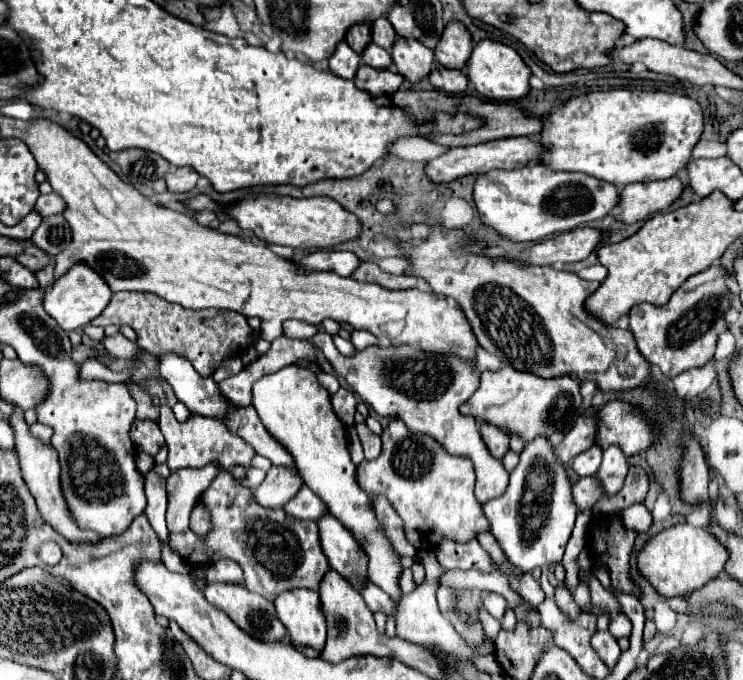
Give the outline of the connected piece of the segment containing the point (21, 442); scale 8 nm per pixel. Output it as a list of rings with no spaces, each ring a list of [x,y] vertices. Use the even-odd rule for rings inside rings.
[[[15,407],[15,413],[11,417],[11,427],[15,431],[15,449],[17,449],[17,455],[19,455],[19,463],[21,463],[21,471],[23,471],[23,479],[31,491],[31,495],[35,497],[37,501],[37,507],[39,507],[39,513],[41,517],[59,533],[63,535],[67,541],[71,543],[89,543],[89,545],[95,545],[99,543],[103,537],[97,535],[95,531],[85,531],[85,529],[79,529],[77,521],[71,517],[71,511],[65,503],[65,495],[61,491],[61,467],[59,467],[59,461],[57,461],[57,455],[53,453],[55,449],[51,449],[51,445],[43,445],[39,443],[31,433],[29,433],[29,425],[25,423],[23,419],[23,411],[19,411],[19,407]]]

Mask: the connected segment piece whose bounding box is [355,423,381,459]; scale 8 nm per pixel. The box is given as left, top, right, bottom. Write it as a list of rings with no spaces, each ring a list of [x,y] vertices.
[[[365,423],[355,425],[355,429],[357,429],[361,445],[365,449],[365,459],[375,459],[379,455],[379,451],[381,451],[381,439],[379,439],[379,435],[371,433],[371,429]]]

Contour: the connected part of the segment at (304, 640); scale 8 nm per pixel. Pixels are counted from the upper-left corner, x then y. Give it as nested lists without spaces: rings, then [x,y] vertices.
[[[305,588],[285,591],[275,599],[275,613],[295,647],[323,649],[327,627],[319,611],[319,592]]]

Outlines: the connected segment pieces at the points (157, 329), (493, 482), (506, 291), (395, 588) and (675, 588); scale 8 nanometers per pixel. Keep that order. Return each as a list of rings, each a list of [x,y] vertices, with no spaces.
[[[119,291],[113,293],[111,303],[105,307],[103,315],[99,319],[91,321],[93,325],[129,325],[137,333],[137,347],[159,355],[159,351],[171,349],[179,355],[185,355],[195,371],[203,377],[213,375],[213,371],[229,357],[237,357],[243,351],[247,351],[253,343],[251,339],[251,327],[247,325],[247,317],[225,311],[225,309],[203,309],[203,311],[187,311],[179,305],[167,303],[165,299],[153,295],[153,293],[137,293],[137,291]]]
[[[325,331],[311,337],[311,343],[321,349],[337,375],[341,375],[349,389],[355,389],[355,393],[367,405],[371,405],[377,415],[399,417],[409,431],[427,433],[439,439],[449,453],[469,457],[477,475],[475,497],[479,503],[487,503],[489,499],[503,495],[509,477],[507,471],[503,471],[503,463],[487,455],[487,447],[479,435],[475,419],[459,415],[459,405],[467,401],[469,395],[473,395],[473,391],[479,387],[475,361],[465,361],[455,355],[427,353],[411,345],[375,345],[357,351],[353,357],[345,357],[335,349],[331,335]]]
[[[431,225],[431,235],[429,235],[429,241],[427,243],[423,243],[419,247],[413,247],[413,245],[403,243],[403,247],[407,247],[407,251],[411,251],[411,255],[407,255],[407,259],[411,261],[411,271],[409,273],[411,275],[417,275],[417,277],[423,277],[437,295],[447,295],[447,297],[451,297],[461,307],[461,311],[465,313],[467,321],[471,323],[471,329],[475,331],[475,337],[477,337],[479,345],[485,351],[497,355],[501,361],[507,361],[517,371],[529,371],[529,373],[539,375],[543,379],[555,379],[555,377],[563,377],[563,375],[575,375],[579,381],[593,381],[593,383],[597,383],[597,387],[603,393],[609,393],[609,391],[631,391],[635,387],[645,387],[651,381],[651,367],[643,359],[643,355],[639,355],[639,351],[635,351],[635,339],[631,339],[631,331],[619,329],[619,327],[607,327],[603,321],[599,321],[597,317],[593,317],[585,309],[585,299],[591,293],[597,291],[599,283],[583,281],[575,273],[557,271],[553,267],[515,267],[515,263],[511,263],[511,261],[497,261],[493,265],[493,261],[489,257],[485,257],[485,255],[473,255],[473,253],[463,253],[463,251],[453,251],[451,245],[455,245],[459,239],[465,239],[465,233],[461,229],[447,229],[447,227],[441,227],[441,225]]]
[[[290,365],[276,373],[259,379],[253,387],[253,407],[257,409],[263,425],[279,443],[283,443],[295,459],[303,483],[323,501],[333,517],[337,517],[347,531],[357,539],[361,549],[369,557],[367,575],[369,581],[381,587],[391,601],[397,605],[403,597],[399,589],[399,577],[403,573],[401,557],[395,553],[391,541],[387,539],[383,525],[375,517],[375,507],[369,503],[367,493],[357,483],[355,465],[351,463],[347,449],[345,425],[331,407],[329,393],[319,385],[317,375],[309,369]]]
[[[679,523],[657,533],[637,555],[639,573],[663,597],[687,595],[703,587],[703,583],[709,583],[717,573],[723,571],[723,563],[727,563],[727,549],[707,529],[691,527],[687,523]]]

